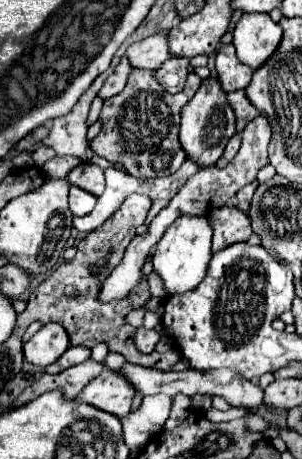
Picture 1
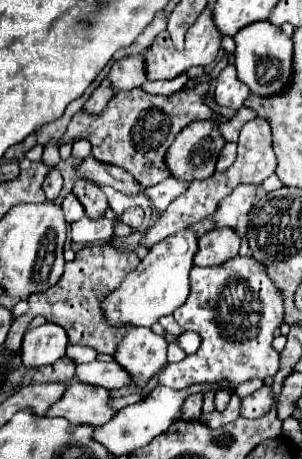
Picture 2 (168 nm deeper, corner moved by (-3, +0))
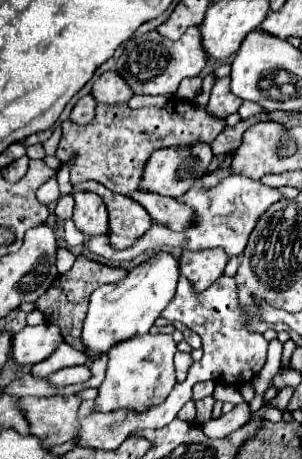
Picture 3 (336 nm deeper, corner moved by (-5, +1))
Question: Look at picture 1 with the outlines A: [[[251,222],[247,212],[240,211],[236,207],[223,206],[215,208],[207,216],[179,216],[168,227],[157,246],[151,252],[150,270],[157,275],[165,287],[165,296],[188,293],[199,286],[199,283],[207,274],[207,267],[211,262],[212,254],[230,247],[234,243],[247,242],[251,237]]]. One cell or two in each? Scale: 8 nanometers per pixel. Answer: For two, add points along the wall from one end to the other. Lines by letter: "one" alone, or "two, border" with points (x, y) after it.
A: two, border (206, 216), (212, 231), (210, 244), (212, 253)

